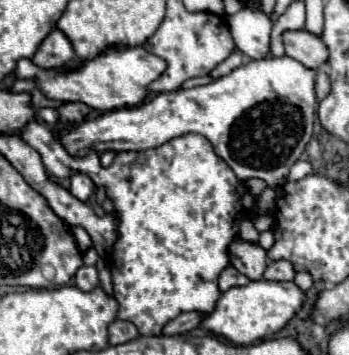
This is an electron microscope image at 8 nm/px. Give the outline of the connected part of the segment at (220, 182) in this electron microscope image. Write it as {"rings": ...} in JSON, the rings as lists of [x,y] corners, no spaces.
{"rings":[[[30,122],[30,124],[20,132],[20,136],[22,136],[22,140],[26,140],[34,150],[40,152],[48,176],[56,176],[54,168],[74,168],[74,174],[78,174],[78,172],[88,174],[88,176],[94,180],[94,184],[100,186],[100,188],[104,188],[104,190],[106,190],[106,196],[112,200],[112,204],[114,204],[114,214],[116,214],[116,218],[118,218],[120,224],[118,224],[118,238],[116,238],[114,246],[110,248],[110,272],[112,272],[112,280],[114,280],[114,298],[116,298],[118,304],[120,304],[120,310],[118,310],[118,318],[120,318],[120,320],[130,320],[130,322],[138,328],[140,336],[160,336],[160,334],[162,334],[162,328],[164,328],[170,320],[174,320],[174,316],[180,316],[182,312],[212,312],[212,310],[216,308],[216,302],[218,302],[220,296],[222,296],[222,292],[220,292],[220,288],[218,288],[218,276],[220,276],[222,268],[228,268],[228,266],[230,266],[228,248],[230,248],[230,244],[238,238],[238,234],[240,234],[240,224],[242,224],[246,218],[250,218],[252,208],[256,208],[256,196],[248,192],[246,184],[244,184],[242,180],[238,180],[238,178],[234,176],[234,172],[230,170],[230,166],[214,152],[210,140],[206,140],[204,136],[198,136],[198,134],[178,136],[178,138],[174,138],[174,140],[162,144],[160,148],[152,148],[152,150],[146,150],[146,152],[120,152],[120,154],[114,158],[112,166],[102,168],[102,166],[100,166],[100,158],[98,158],[96,152],[90,152],[90,154],[84,156],[84,158],[72,158],[70,154],[66,154],[66,150],[60,146],[60,142],[54,138],[54,134],[52,134],[48,128],[44,128],[40,122]]]}

